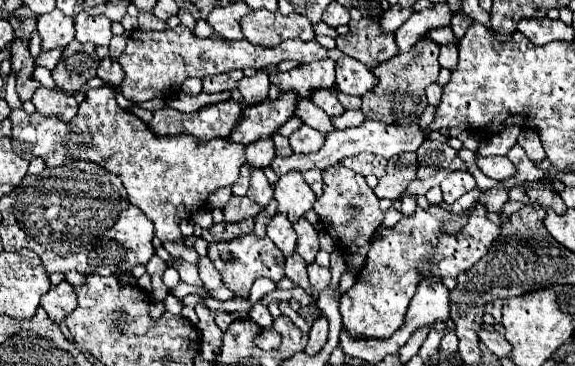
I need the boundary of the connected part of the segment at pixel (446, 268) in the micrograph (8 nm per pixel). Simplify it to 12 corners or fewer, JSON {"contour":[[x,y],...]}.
{"contour":[[432,205],[378,229],[340,299],[354,339],[398,331],[422,275],[456,277],[500,227]]}

